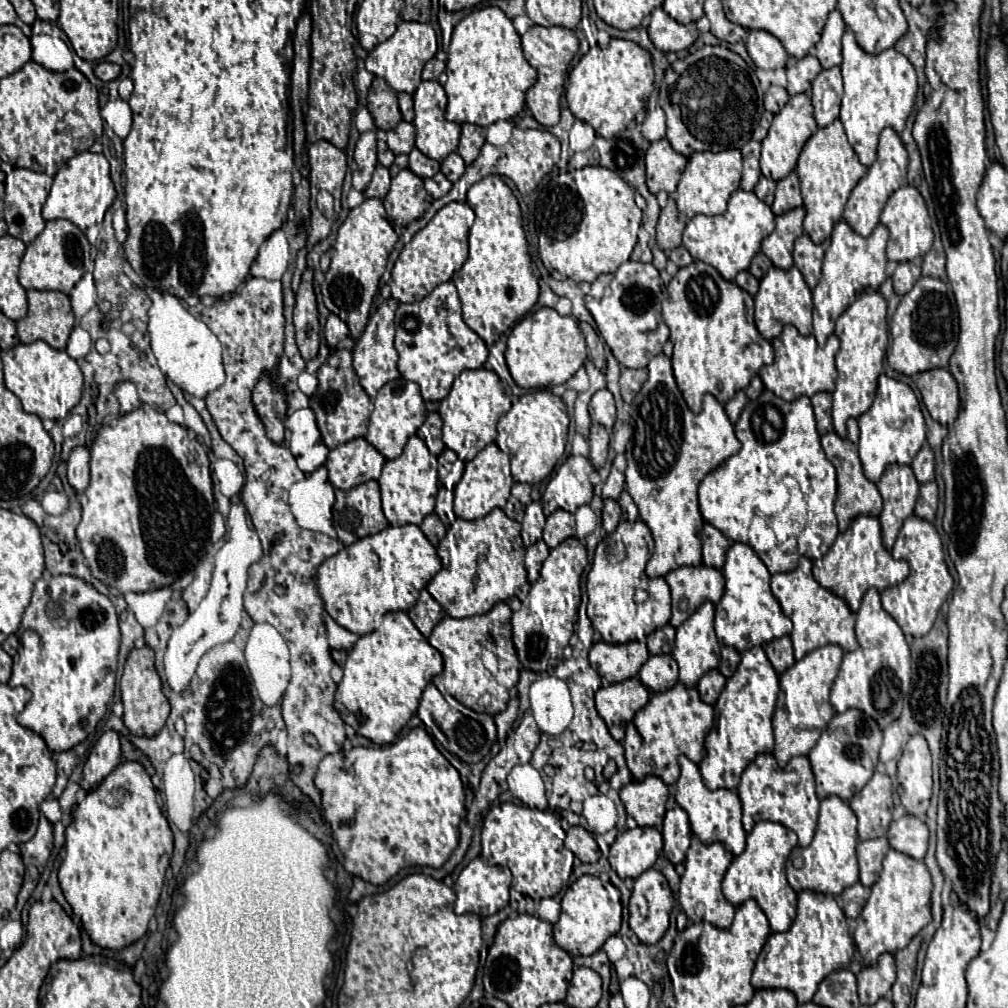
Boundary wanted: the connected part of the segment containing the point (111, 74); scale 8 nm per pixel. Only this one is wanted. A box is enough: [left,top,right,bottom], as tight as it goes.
[93,61,121,81]

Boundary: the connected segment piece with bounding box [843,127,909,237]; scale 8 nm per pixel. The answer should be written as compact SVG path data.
M885 129L879 137L879 149L877 149L877 161L869 167L867 175L857 183L857 187L853 189L847 205L845 205L845 223L859 235L869 237L871 231L879 225L879 215L887 203L887 199L891 197L893 191L897 191L903 183L905 183L905 173L907 173L907 151L899 139L899 135L893 129Z

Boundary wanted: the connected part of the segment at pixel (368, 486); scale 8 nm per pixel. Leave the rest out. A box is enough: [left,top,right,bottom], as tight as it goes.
[333,481,387,545]

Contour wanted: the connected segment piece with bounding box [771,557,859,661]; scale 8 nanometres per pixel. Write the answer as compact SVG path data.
M801 557L795 571L789 573L777 573L771 577L771 589L777 597L783 613L791 619L793 631L791 641L795 649L795 659L801 661L807 653L825 647L825 645L839 645L845 653L855 651L857 639L855 639L855 613L847 607L843 599L833 595L831 591L823 589L813 573L811 573L811 561L807 557Z

